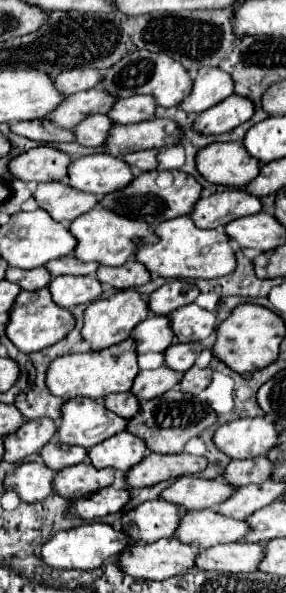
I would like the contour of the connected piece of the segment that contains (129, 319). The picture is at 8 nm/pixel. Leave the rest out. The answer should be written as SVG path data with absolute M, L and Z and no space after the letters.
M120 290L116 292L112 298L100 298L94 300L86 312L84 312L84 328L82 328L82 336L84 340L92 342L92 350L102 350L114 344L124 342L130 332L144 320L148 318L150 308L148 308L148 300L138 292L138 290Z

